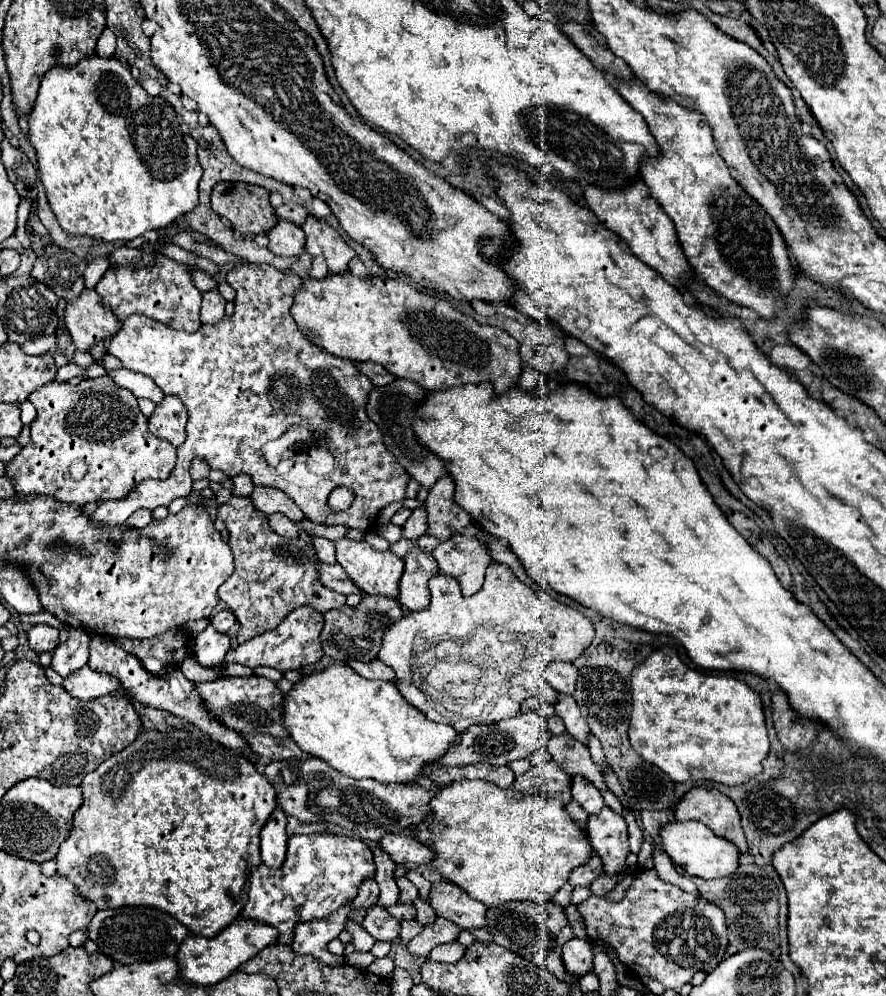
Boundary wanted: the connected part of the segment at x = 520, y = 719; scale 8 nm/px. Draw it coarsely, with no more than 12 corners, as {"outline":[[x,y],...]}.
{"outline":[[520,712],[476,724],[442,766],[504,766],[550,740],[546,718]]}

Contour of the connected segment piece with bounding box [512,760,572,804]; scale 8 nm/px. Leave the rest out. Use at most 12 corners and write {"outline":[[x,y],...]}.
{"outline":[[554,760],[516,776],[512,788],[572,800],[570,780]]}

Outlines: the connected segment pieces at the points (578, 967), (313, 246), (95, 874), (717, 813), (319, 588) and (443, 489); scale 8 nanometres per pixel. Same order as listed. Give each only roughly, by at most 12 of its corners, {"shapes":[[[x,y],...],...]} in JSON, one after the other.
{"shapes":[[[572,938],[562,948],[570,974],[582,978],[592,972],[592,948]],[[308,216],[306,252],[330,272],[348,270],[356,252],[326,220]],[[196,732],[82,782],[56,856],[100,910],[216,936],[276,792]],[[692,786],[674,808],[676,820],[698,820],[734,842],[746,836],[730,798]],[[248,498],[218,508],[234,574],[218,596],[238,644],[298,606],[346,596],[320,584],[316,550],[278,536]],[[442,476],[426,498],[428,534],[448,540],[470,524]]]}

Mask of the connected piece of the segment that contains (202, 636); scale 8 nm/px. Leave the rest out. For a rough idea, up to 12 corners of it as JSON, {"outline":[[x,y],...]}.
{"outline":[[212,624],[194,638],[196,660],[224,662],[230,638]]}

